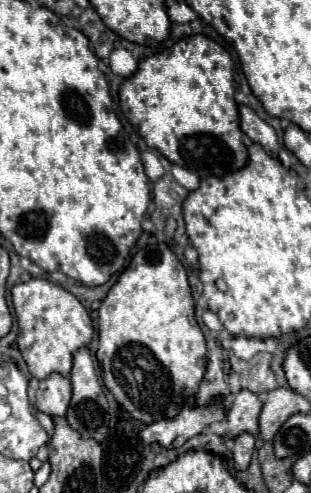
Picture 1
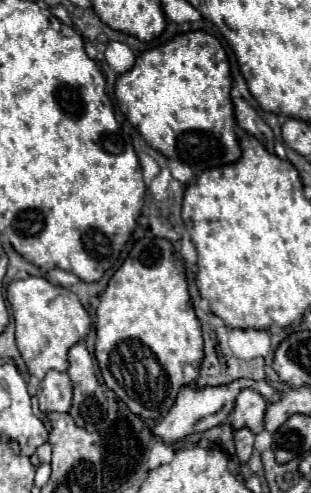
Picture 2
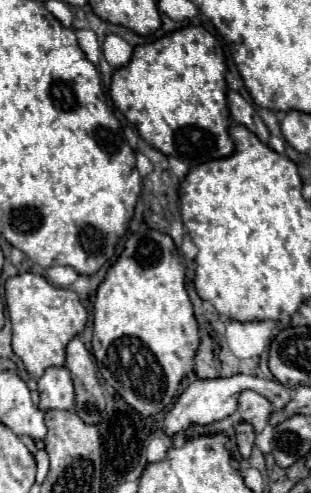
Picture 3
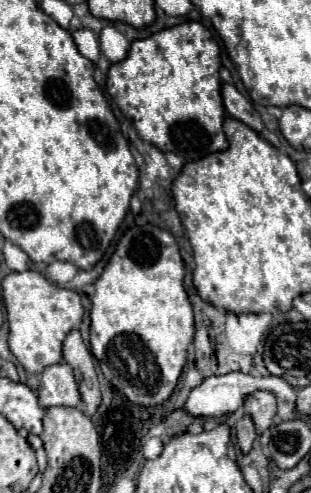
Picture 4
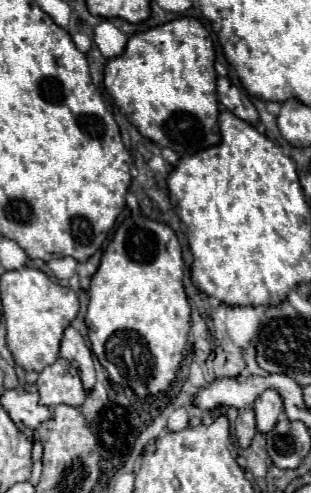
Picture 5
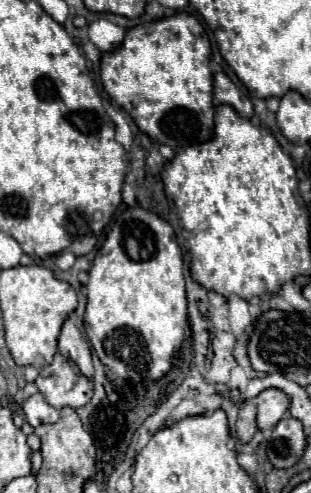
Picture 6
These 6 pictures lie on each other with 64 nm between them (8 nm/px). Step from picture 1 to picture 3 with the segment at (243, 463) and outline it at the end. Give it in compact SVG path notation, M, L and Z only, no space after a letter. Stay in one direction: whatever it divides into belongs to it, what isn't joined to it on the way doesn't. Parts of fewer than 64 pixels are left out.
M246 422L238 424L236 428L236 442L238 442L238 452L242 454L244 460L250 458L250 452L252 452L252 446L254 446L254 428Z

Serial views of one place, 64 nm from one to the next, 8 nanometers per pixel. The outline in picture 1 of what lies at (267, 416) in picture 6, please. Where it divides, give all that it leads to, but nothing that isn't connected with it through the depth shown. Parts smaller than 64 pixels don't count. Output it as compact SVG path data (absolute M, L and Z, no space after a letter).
M240 390L228 406L226 412L226 436L236 438L242 432L252 436L258 434L258 416L262 410L262 400L250 390Z

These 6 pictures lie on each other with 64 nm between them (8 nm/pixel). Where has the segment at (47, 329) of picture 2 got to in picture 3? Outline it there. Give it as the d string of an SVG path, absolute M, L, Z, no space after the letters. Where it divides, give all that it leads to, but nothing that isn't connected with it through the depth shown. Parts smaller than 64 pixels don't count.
M18 274L14 278L6 280L6 304L12 320L12 348L24 362L26 370L40 378L46 368L50 366L64 366L66 358L66 346L68 342L78 336L86 322L88 312L80 304L78 294L68 288L56 288L48 284L48 280L40 274Z

